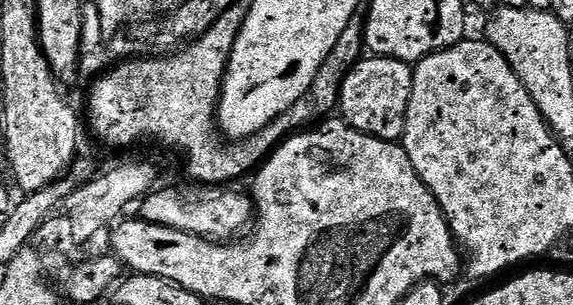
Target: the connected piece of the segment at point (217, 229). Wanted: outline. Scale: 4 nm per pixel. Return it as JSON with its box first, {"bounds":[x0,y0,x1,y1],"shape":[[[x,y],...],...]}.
{"bounds":[140,185,255,240],"shape":[[[194,185],[194,190],[160,190],[152,192],[140,199],[140,221],[150,226],[166,226],[172,230],[182,230],[196,238],[213,240],[233,240],[237,233],[248,227],[255,218],[255,207],[252,197],[246,193],[236,194],[233,188],[214,188],[212,185]]]}

